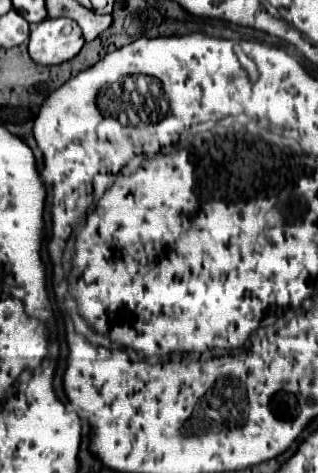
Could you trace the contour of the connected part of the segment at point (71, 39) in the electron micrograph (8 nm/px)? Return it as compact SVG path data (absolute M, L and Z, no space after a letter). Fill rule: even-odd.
M45 18L31 30L29 56L43 66L61 64L79 54L83 46L81 28L69 18Z

